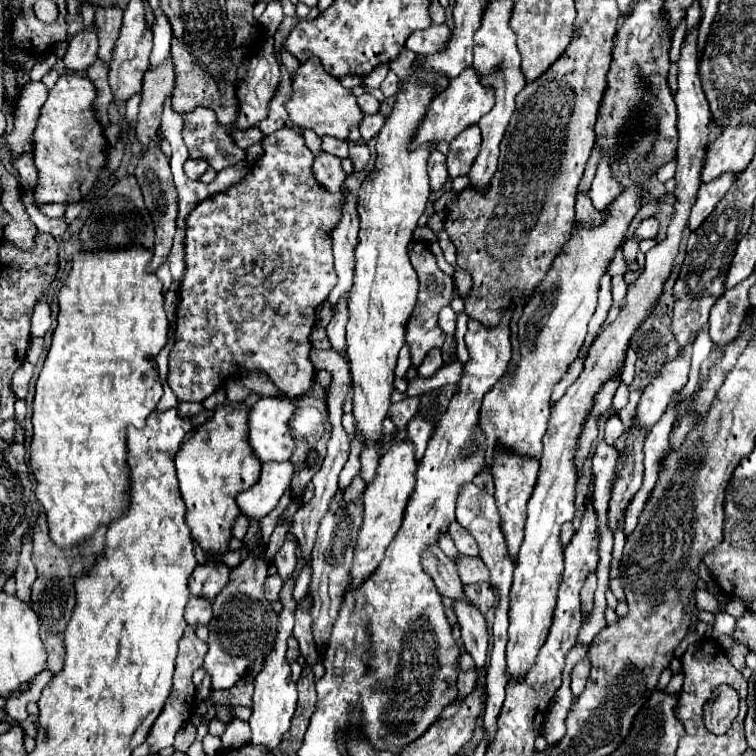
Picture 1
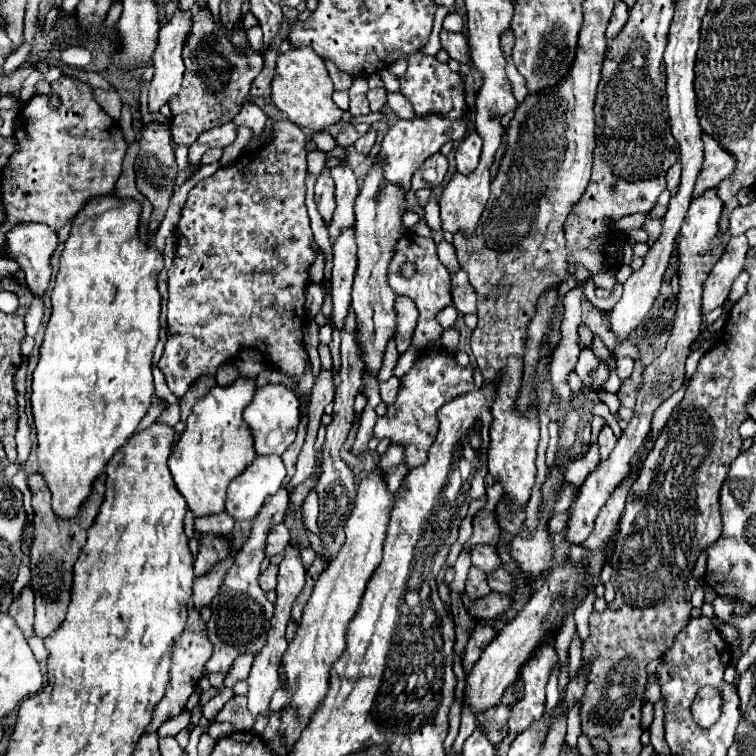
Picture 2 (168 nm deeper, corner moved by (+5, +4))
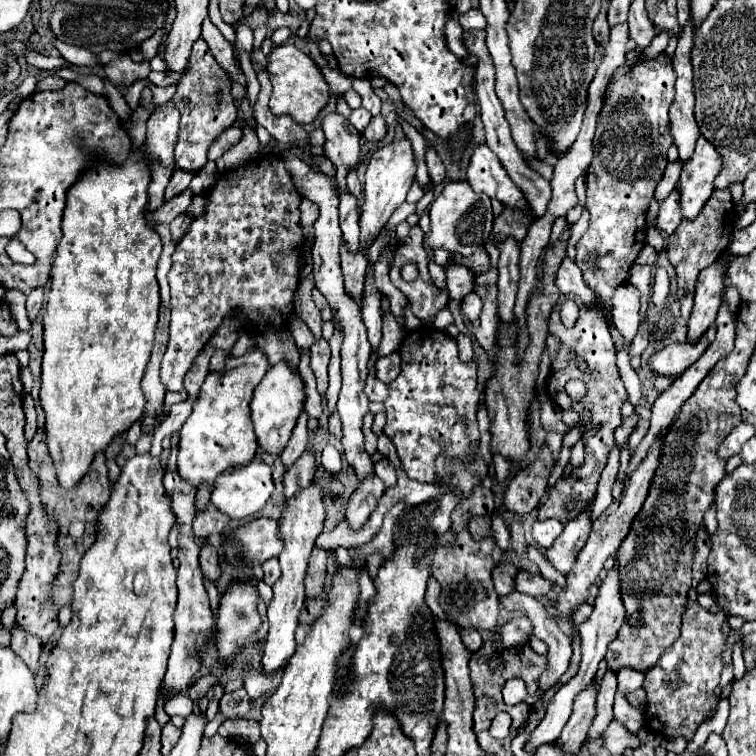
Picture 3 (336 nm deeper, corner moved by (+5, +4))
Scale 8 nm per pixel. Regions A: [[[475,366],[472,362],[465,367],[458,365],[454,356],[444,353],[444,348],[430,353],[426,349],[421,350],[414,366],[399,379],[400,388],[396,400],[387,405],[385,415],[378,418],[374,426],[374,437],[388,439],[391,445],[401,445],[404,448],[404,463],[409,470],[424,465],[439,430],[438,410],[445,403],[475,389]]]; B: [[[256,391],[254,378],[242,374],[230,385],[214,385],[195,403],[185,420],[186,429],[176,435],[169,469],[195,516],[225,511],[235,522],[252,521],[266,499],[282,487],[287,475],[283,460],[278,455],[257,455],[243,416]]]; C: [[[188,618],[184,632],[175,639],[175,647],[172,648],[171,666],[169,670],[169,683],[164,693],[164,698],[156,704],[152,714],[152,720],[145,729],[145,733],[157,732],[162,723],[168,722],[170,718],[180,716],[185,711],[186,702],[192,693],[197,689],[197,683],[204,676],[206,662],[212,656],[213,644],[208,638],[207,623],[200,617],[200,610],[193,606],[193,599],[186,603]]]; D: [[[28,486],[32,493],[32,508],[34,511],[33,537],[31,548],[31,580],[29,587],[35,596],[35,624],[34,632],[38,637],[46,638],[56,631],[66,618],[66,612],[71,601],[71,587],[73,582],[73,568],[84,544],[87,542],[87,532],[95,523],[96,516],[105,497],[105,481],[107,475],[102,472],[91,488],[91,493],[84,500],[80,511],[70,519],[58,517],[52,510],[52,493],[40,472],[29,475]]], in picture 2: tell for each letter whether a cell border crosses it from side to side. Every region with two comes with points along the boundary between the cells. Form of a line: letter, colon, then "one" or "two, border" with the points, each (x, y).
A: one
B: two, border (257, 455), (228, 484), (224, 499), (225, 510)
C: one
D: one

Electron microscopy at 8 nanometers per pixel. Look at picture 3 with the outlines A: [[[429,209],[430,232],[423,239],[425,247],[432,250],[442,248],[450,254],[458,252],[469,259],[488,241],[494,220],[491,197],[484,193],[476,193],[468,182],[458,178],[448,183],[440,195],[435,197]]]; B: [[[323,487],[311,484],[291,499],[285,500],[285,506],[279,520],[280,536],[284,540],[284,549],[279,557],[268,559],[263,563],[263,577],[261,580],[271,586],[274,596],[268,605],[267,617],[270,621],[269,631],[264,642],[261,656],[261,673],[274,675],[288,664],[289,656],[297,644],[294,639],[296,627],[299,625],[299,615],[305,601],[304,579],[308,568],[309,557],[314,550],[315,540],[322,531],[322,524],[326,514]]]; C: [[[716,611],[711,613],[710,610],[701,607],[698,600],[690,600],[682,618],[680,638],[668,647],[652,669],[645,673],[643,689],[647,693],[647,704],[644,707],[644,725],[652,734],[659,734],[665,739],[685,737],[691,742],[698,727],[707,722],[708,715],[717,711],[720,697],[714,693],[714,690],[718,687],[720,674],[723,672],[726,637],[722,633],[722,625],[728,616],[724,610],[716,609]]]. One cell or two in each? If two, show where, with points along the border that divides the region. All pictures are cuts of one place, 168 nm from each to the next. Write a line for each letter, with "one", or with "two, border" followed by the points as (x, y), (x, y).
A: one
B: two, border (277, 557), (280, 574), (271, 586)
C: one

